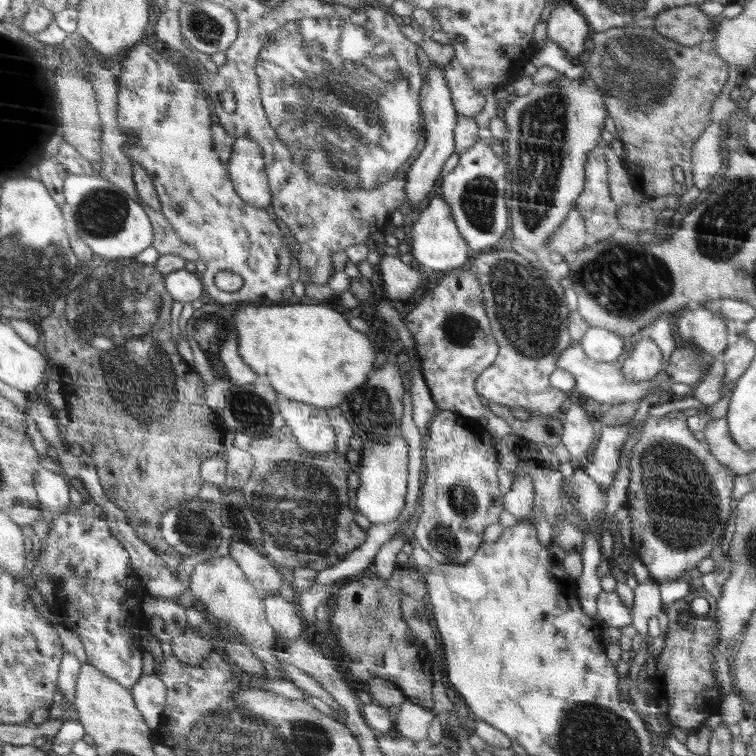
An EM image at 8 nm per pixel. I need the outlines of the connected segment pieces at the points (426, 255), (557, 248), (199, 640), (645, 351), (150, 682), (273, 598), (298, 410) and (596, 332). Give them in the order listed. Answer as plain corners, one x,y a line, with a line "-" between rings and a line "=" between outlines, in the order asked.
434,196
413,219
411,235
412,250
406,250
410,254
410,261
419,268
434,270
440,275
464,266
464,262
468,260
466,241
460,238
450,205
442,196
=
574,208
570,211
565,222
549,236
549,242
545,244
548,254
558,252
564,255
566,252
578,252
586,246
589,238
585,222
585,216
578,209
=
186,626
184,635
171,642
173,655
187,665
197,665
214,650
212,641
203,639
199,628
=
646,333
639,337
630,354
620,365
621,371
628,380
644,382
655,378
662,368
662,352
=
146,674
141,677
142,680
137,680
138,684
133,686
131,692
145,723
149,725
150,730
155,732
157,731
156,726
160,724
162,710
164,710
164,706
167,706
164,704
164,698
167,698
165,681
154,674
=
278,592
270,593
265,598
266,621
277,630
279,637
294,639
300,637
304,624
294,603
286,600
=
277,396
278,410
286,425
293,429
302,448
318,454
334,451
337,435
330,422
327,409
=
593,325
578,343
584,349
586,356
600,362
616,362
616,358
629,346
626,339
617,332
606,328
594,328

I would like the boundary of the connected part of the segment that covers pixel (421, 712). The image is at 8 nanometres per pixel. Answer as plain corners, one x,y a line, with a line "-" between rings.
406,699
400,704
400,710
395,716
395,730
398,730
401,736
418,742
427,738
429,726
436,714
432,709
426,710

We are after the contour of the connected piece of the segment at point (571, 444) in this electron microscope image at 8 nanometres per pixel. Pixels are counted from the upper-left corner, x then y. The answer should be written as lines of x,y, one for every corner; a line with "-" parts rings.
571,404
563,420
561,442
568,449
571,459
584,464
590,444
596,442
598,425
580,405

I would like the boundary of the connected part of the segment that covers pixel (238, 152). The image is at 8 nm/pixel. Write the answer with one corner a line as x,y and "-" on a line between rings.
237,137
227,162
234,188
243,201
258,208
270,204
269,177
262,149
250,138

